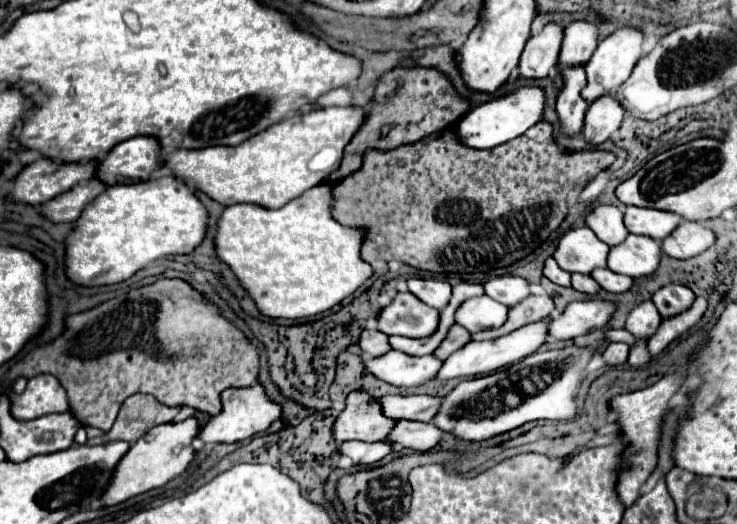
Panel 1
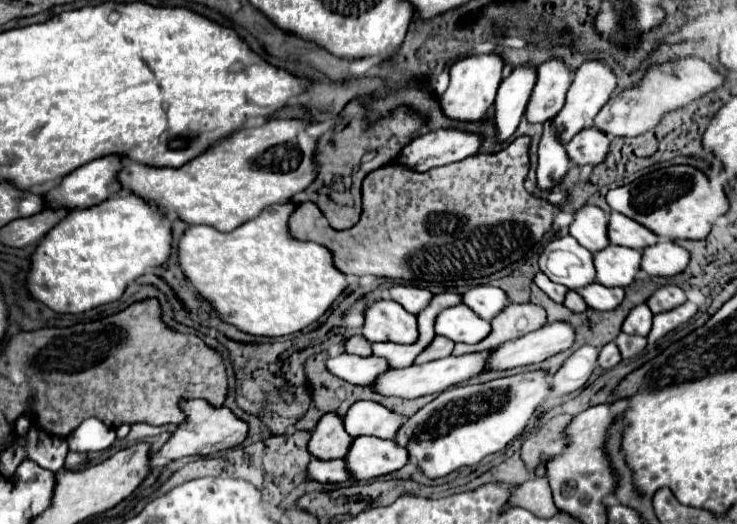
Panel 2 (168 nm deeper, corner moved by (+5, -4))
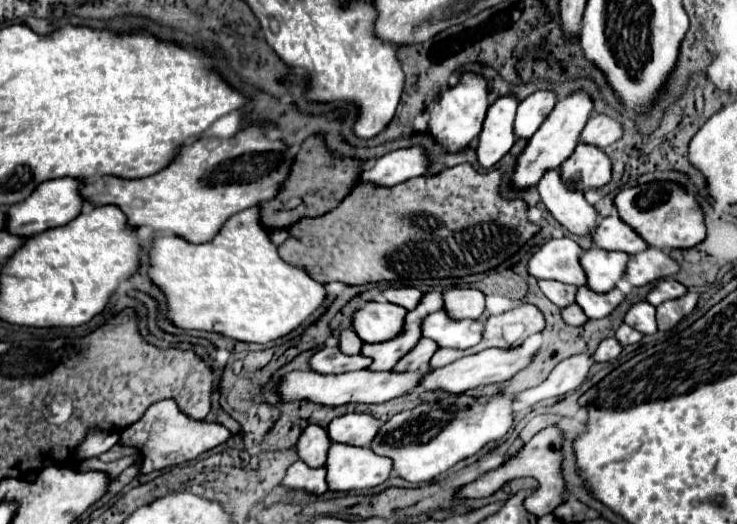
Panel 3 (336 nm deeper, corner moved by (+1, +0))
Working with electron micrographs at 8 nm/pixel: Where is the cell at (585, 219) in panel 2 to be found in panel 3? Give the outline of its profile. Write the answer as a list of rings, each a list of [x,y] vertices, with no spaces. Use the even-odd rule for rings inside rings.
[[[559,170],[545,172],[545,178],[541,178],[537,190],[553,218],[563,224],[571,234],[585,236],[593,232],[597,210],[585,200],[581,192],[569,190],[569,186],[561,182]]]

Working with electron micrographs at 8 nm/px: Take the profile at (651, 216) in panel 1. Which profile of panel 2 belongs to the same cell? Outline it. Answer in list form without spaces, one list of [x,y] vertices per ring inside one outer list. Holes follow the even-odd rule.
[[[611,212],[607,234],[609,234],[611,244],[629,246],[629,248],[637,248],[637,250],[653,246],[659,240],[659,236],[655,232],[651,232],[643,224],[631,220],[623,214],[617,214],[617,212]]]

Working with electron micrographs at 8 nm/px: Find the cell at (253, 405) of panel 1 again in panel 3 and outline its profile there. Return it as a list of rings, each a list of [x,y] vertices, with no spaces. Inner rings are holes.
[[[161,400],[161,402],[151,404],[141,420],[137,420],[135,424],[121,430],[119,444],[137,448],[141,454],[139,472],[149,474],[155,470],[163,470],[169,466],[189,462],[193,458],[197,458],[199,454],[223,444],[229,436],[231,436],[229,430],[223,428],[221,424],[215,424],[215,422],[205,424],[205,422],[191,420],[185,414],[181,414],[181,410],[177,408],[177,404],[173,400]]]

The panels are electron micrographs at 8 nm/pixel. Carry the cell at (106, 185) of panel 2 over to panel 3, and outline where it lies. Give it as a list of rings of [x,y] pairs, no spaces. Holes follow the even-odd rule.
[[[63,178],[57,182],[43,182],[21,204],[9,206],[5,230],[13,236],[19,236],[19,238],[31,238],[39,232],[45,232],[49,228],[57,228],[57,226],[71,222],[73,218],[77,218],[81,214],[81,210],[85,206],[85,202],[81,204],[79,186],[81,186],[81,182],[73,182],[73,178]]]

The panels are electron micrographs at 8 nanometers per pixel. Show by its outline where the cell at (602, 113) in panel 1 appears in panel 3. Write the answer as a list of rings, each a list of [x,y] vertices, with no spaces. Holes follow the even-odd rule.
[[[577,144],[569,160],[561,164],[561,178],[573,190],[595,190],[611,182],[611,162],[603,150]]]

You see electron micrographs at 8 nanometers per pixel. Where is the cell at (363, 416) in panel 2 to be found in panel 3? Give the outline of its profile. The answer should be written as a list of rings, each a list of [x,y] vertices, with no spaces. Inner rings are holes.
[[[347,414],[335,418],[327,426],[327,436],[331,442],[351,444],[351,446],[367,446],[377,434],[379,424],[369,414]]]

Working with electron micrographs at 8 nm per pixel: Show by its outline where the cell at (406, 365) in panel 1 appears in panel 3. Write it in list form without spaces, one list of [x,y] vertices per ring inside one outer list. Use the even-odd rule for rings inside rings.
[[[321,348],[309,358],[309,368],[319,374],[343,374],[343,372],[353,372],[353,370],[363,370],[369,366],[369,358],[355,354],[355,356],[345,356],[341,354],[339,348]]]

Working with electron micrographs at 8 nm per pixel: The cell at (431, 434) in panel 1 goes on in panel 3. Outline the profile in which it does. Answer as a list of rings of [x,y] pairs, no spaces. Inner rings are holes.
[[[331,444],[327,450],[327,490],[357,492],[385,482],[391,474],[389,458],[373,454],[369,448]]]

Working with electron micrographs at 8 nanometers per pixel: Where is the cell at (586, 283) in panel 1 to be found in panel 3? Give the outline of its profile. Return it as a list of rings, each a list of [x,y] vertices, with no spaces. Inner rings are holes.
[[[571,304],[571,306],[563,308],[563,310],[561,310],[561,318],[563,318],[563,322],[565,322],[567,326],[583,326],[583,324],[587,322],[585,314],[581,314],[581,310],[579,310],[577,304]]]

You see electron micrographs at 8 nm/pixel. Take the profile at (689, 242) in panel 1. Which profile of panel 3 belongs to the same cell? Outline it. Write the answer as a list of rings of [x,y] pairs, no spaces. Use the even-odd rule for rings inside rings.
[[[647,248],[629,258],[625,268],[625,280],[631,286],[645,286],[659,278],[673,276],[677,270],[679,264],[673,258],[669,258],[669,254],[665,254],[663,250]]]

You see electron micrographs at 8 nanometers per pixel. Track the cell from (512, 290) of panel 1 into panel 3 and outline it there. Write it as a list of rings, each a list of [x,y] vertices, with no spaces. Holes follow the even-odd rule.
[[[449,288],[443,292],[443,310],[451,320],[475,320],[485,310],[485,296],[475,288]]]

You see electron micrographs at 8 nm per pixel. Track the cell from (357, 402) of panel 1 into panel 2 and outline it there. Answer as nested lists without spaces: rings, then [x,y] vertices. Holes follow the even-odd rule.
[[[325,414],[321,422],[317,424],[311,440],[309,440],[309,452],[321,460],[329,458],[345,458],[351,444],[353,436],[347,434],[343,418],[339,414]]]

